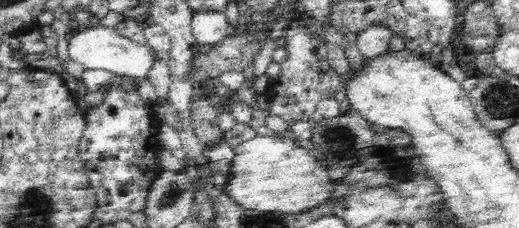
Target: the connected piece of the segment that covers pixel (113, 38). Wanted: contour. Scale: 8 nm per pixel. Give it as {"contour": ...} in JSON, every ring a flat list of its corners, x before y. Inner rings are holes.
{"contour":[[94,26,86,29,79,35,71,35,68,39,69,58,79,64,83,64,85,71,87,70,105,70,118,76,127,76,137,80,147,78,149,72,154,70,155,64,159,60,169,60,170,54,154,52,145,46,138,44,133,40,129,40,118,34,114,28,105,26]]}

